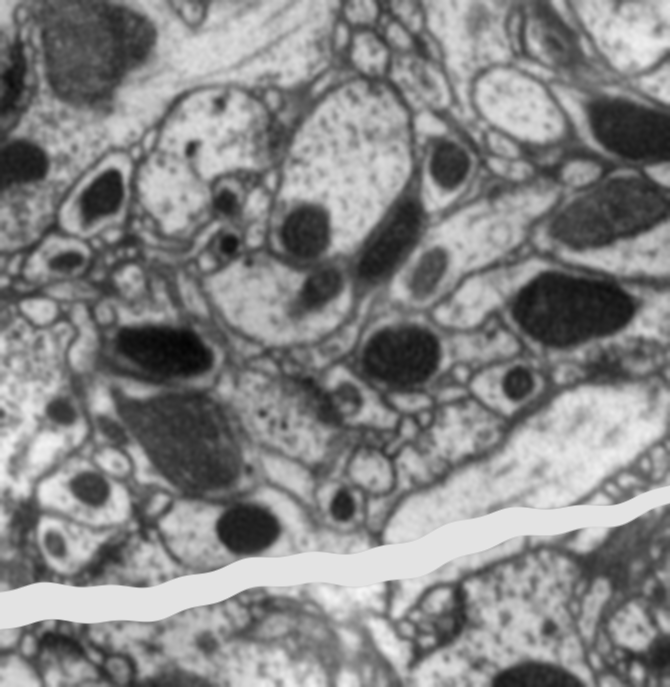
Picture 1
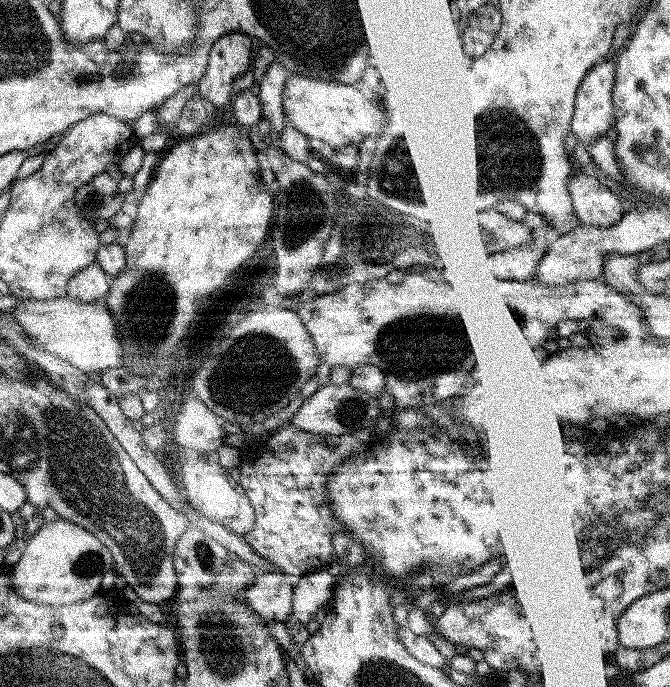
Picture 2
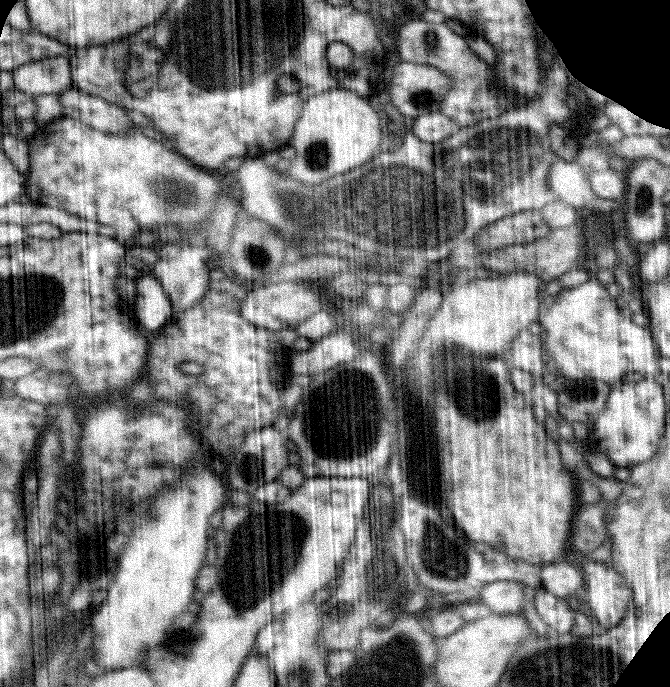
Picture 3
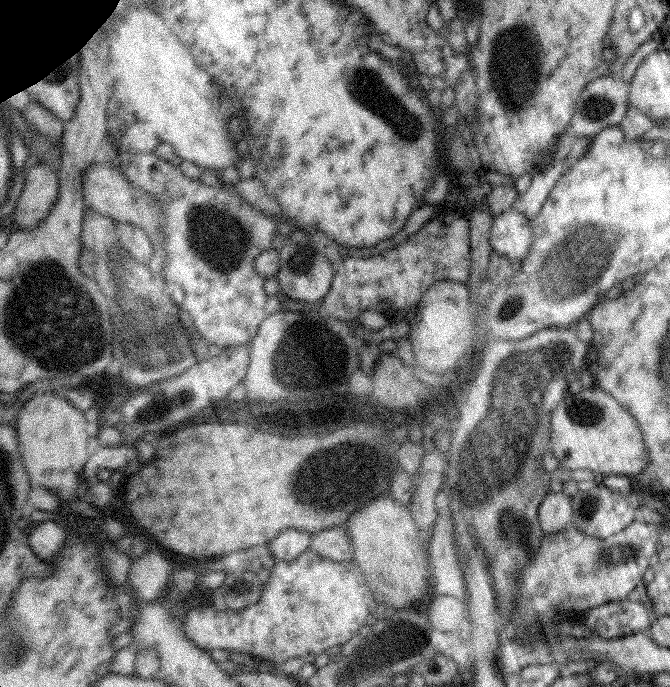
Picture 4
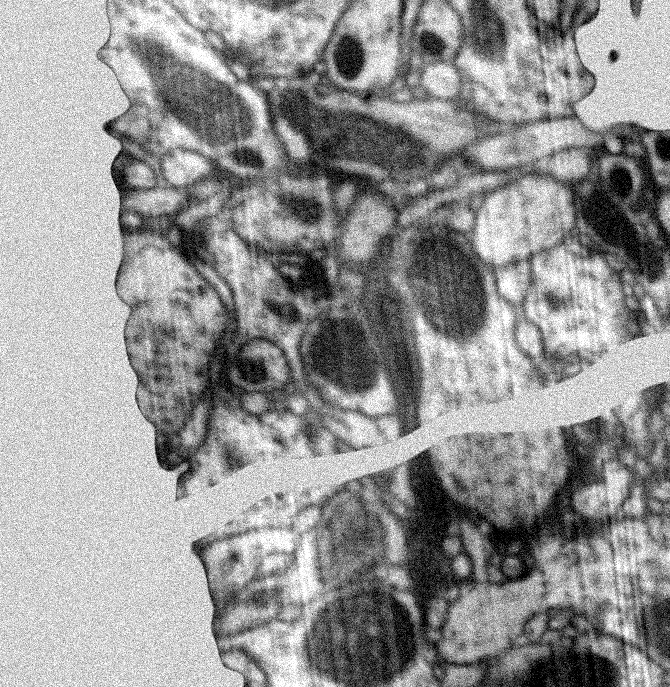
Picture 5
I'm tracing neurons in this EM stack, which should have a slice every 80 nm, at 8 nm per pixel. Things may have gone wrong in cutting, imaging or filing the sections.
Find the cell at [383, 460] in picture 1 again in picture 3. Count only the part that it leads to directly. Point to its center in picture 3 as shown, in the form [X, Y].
[284, 306]

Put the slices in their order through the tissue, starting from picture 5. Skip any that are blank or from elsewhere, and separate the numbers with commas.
5, 4, 2, 3, 1

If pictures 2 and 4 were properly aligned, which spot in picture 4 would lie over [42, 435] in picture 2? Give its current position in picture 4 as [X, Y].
[490, 522]

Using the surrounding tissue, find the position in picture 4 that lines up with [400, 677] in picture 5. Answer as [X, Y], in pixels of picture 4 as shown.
[21, 355]

